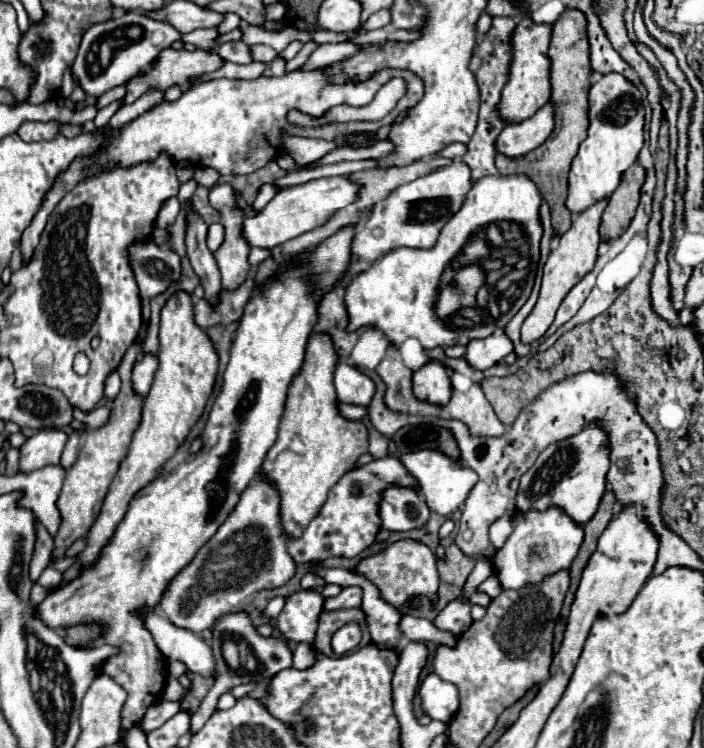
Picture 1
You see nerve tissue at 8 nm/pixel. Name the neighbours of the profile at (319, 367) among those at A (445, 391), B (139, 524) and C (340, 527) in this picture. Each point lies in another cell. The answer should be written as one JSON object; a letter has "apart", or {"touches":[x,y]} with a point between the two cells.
{"A":"apart","B":{"touches":[285,400]},"C":{"touches":[321,506]}}

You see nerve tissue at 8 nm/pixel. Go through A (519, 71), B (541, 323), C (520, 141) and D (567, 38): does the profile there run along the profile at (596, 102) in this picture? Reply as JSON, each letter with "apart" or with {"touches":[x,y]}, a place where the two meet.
{"A":"apart","B":{"touches":[590,205]},"C":"apart","D":{"touches":[577,150]}}

